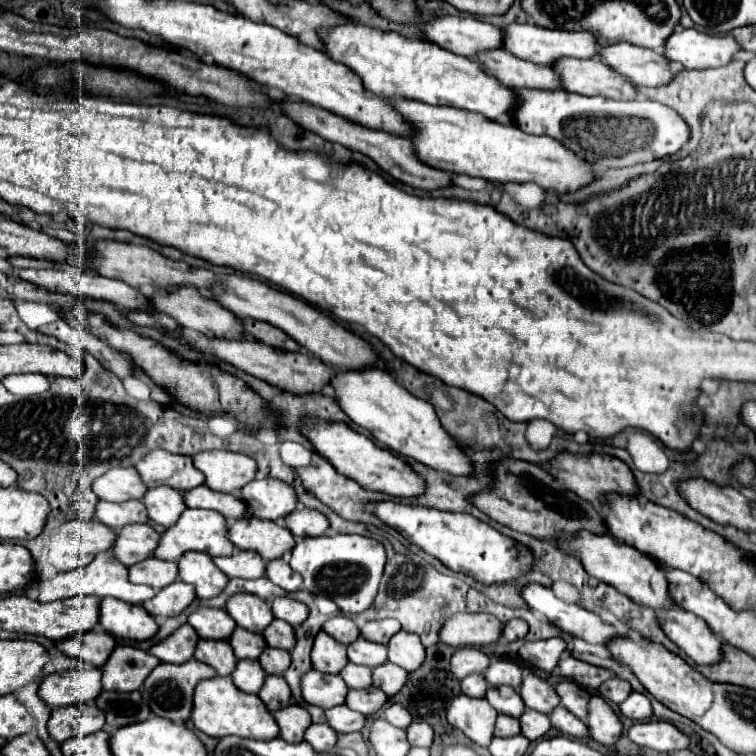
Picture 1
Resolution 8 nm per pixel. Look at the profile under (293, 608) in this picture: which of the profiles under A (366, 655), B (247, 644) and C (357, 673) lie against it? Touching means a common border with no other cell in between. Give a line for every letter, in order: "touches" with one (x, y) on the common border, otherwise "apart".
A: apart
B: apart
C: apart

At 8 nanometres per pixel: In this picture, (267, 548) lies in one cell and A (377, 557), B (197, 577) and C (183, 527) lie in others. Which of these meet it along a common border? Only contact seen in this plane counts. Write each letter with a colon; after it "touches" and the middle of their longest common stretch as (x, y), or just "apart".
A: touches (294, 545)
B: apart
C: touches (230, 539)

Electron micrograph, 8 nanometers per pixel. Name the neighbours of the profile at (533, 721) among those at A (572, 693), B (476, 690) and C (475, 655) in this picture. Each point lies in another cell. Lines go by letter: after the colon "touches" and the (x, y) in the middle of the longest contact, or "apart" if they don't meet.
A: apart
B: apart
C: apart

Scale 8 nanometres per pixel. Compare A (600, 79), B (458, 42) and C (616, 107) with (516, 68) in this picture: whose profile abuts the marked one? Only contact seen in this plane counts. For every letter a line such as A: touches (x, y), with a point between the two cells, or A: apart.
A: touches (557, 77)
B: touches (488, 50)
C: touches (539, 88)

